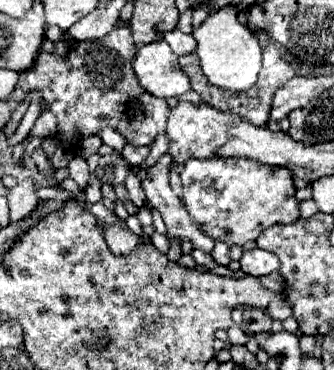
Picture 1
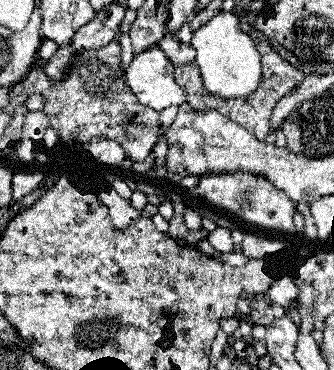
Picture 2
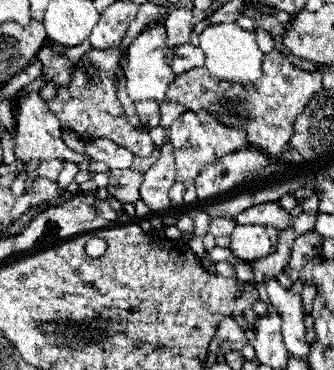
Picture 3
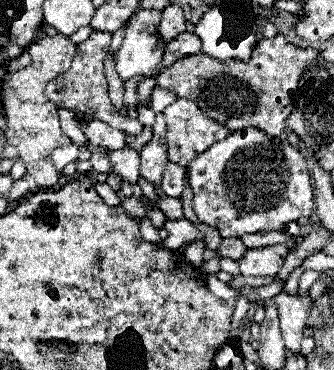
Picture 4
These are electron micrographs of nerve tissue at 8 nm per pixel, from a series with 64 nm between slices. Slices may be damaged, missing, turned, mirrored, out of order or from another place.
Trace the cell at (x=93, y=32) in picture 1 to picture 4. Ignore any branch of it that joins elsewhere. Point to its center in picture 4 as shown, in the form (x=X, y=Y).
(x=118, y=10)

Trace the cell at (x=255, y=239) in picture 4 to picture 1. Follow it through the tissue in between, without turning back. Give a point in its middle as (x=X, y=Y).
(x=327, y=289)

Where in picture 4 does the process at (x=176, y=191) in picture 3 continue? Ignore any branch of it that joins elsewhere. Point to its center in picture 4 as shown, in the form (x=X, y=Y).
(x=172, y=185)

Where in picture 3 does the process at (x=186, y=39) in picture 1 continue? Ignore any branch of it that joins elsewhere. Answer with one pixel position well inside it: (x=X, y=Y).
(x=185, y=58)

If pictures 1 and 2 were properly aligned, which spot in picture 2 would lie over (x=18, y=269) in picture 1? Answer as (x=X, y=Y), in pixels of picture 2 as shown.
(x=22, y=252)

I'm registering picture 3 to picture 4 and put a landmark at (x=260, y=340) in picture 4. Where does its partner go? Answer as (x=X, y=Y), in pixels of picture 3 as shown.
(x=257, y=331)

